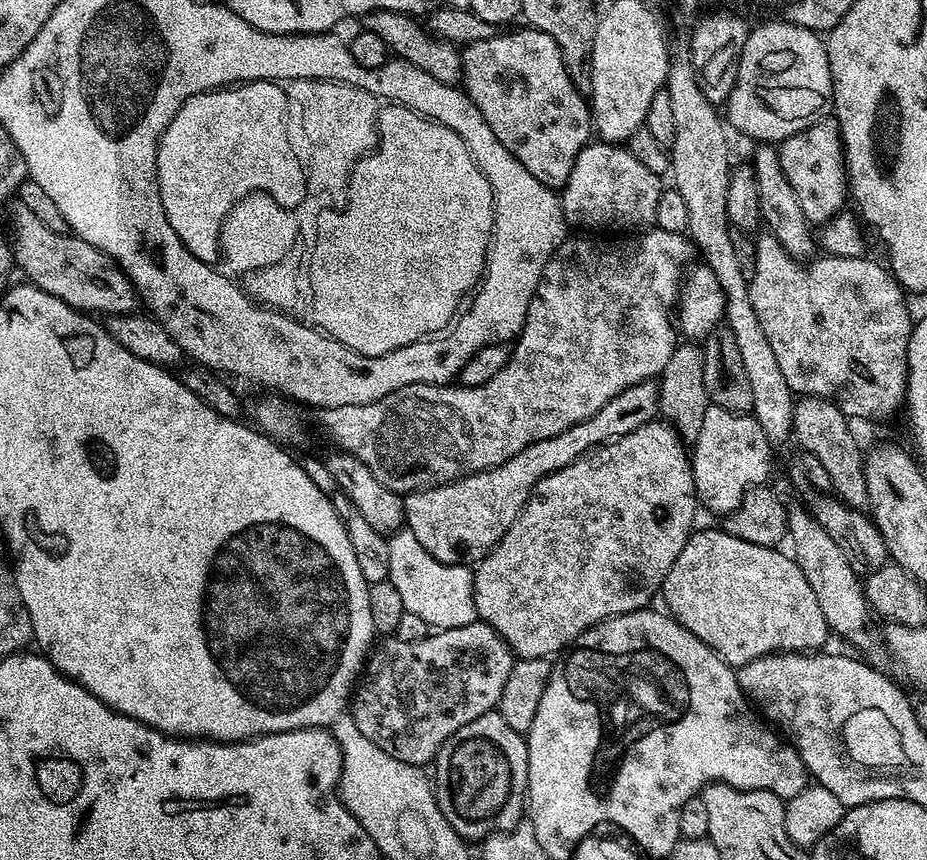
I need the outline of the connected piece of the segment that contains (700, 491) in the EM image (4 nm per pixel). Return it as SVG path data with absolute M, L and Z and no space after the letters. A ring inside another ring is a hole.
M709 404L706 418L702 418L702 430L690 452L697 501L712 512L733 512L751 488L769 483L772 451L773 445L762 434L762 426L758 426L755 416Z

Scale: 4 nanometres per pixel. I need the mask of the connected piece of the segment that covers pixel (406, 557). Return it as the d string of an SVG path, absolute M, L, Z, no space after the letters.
M407 528L400 529L393 533L388 539L389 545L389 567L388 579L391 584L397 587L398 594L401 595L403 608L406 612L423 618L433 629L456 629L458 626L475 623L478 618L477 607L474 606L473 578L475 573L469 565L444 564L438 562L418 538L414 537L414 532Z

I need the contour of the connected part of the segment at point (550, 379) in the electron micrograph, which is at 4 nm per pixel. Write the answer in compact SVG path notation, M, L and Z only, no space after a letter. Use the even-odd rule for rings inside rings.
M652 226L639 234L628 234L624 241L620 240L591 240L588 236L576 236L565 238L558 246L558 250L546 262L542 270L542 278L534 290L534 298L526 310L526 322L522 326L519 336L511 345L512 353L502 366L502 371L490 382L483 386L466 388L463 386L441 386L438 384L411 384L402 386L402 390L394 390L394 394L386 394L386 398L378 398L378 402L370 402L362 406L338 406L337 408L321 408L320 428L333 440L335 447L342 452L348 452L358 462L370 466L374 478L382 482L382 486L390 486L390 490L401 494L410 492L421 492L427 488L433 488L439 484L449 484L455 480L461 480L469 476L471 472L485 472L491 468L502 466L518 450L526 450L534 442L542 442L542 438L554 438L554 434L562 434L562 430L570 430L578 422L598 414L610 398L622 394L630 386L634 386L643 380L651 380L659 377L660 371L666 366L670 354L675 350L678 343L678 328L674 323L674 309L677 307L680 298L680 285L682 283L682 267L688 266L694 260L694 245L685 233L670 234L666 230Z

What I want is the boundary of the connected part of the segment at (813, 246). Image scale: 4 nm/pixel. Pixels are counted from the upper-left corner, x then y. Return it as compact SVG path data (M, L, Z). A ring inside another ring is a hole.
M760 142L752 152L750 167L754 170L754 178L758 182L758 198L760 199L760 218L767 231L786 250L786 254L797 258L812 258L817 255L818 244L814 239L813 225L808 223L806 214L802 214L802 205L798 202L798 194L794 194L794 186L786 179L782 171L779 151L771 143ZM808 256L808 257L804 257Z

